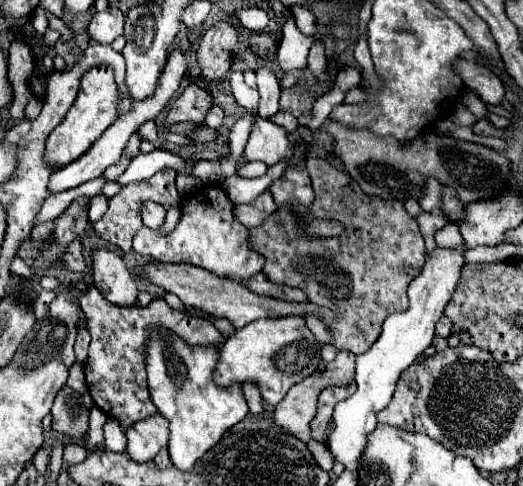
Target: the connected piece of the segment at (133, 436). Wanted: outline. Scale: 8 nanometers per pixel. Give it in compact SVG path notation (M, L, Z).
M150 416L126 430L128 456L136 462L150 462L168 444L168 420L164 416Z

